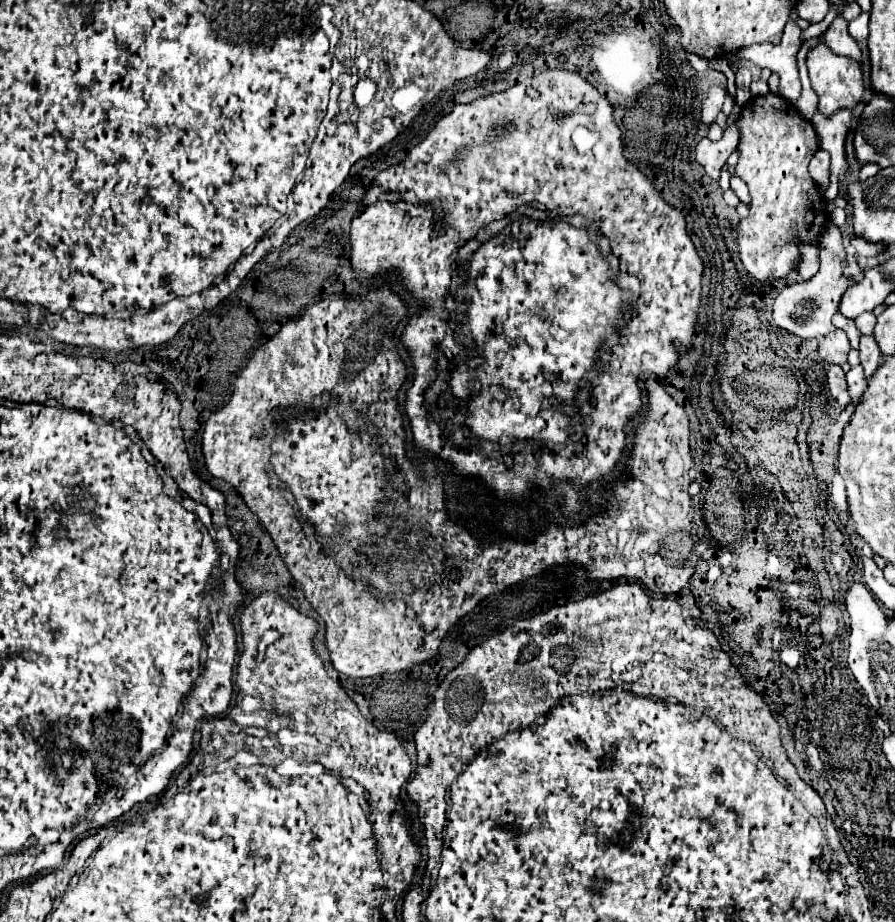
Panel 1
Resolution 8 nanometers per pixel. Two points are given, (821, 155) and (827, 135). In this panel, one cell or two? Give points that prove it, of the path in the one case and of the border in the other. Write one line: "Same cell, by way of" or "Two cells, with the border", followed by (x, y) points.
Two cells, with the border (819, 148), (827, 151), (831, 157), (830, 184), (822, 195)

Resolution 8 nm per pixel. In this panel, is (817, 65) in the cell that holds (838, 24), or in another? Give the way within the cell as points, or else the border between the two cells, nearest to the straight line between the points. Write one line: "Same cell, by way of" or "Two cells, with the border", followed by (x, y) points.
Two cells, with the border (821, 42), (832, 53), (855, 59), (863, 71)

